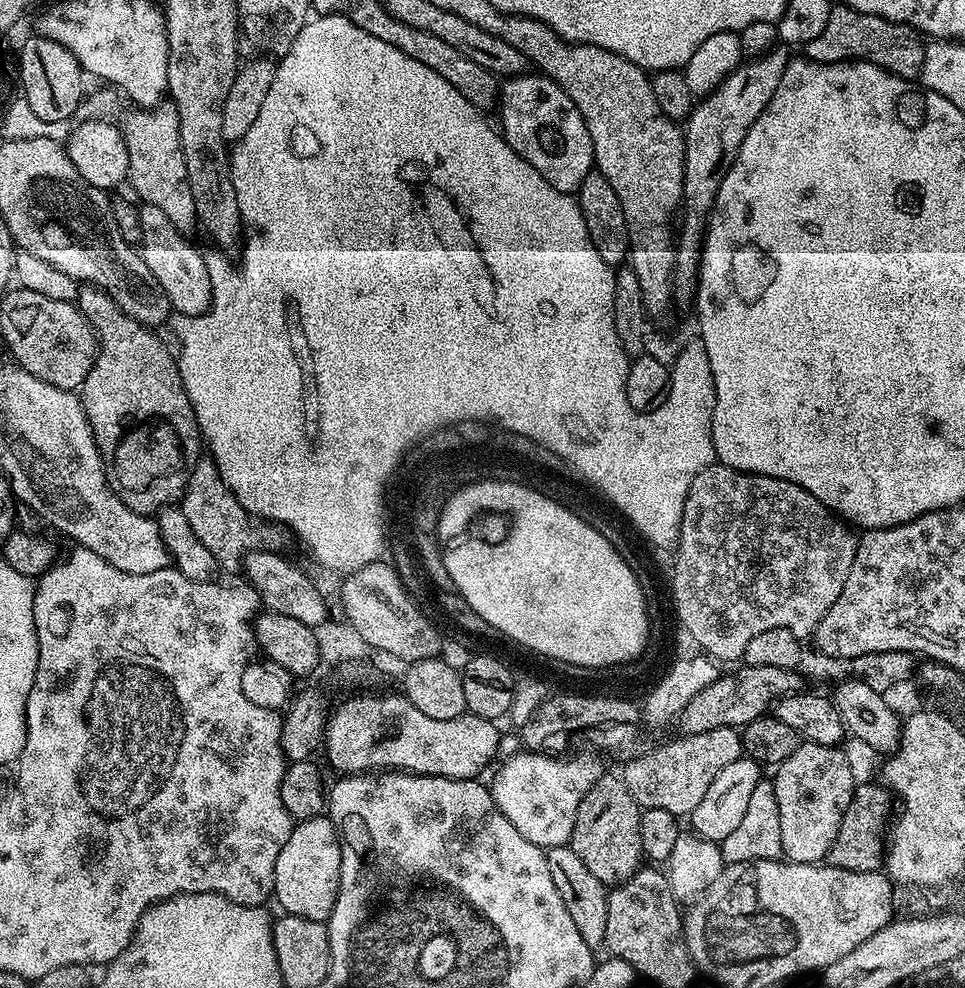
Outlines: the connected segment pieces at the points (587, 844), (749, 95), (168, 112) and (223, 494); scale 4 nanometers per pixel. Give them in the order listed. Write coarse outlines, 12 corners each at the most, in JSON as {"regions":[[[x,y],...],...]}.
{"regions":[[[619,775],[579,803],[568,847],[605,886],[645,863],[641,811]],[[745,59],[683,125],[675,279],[697,279],[708,217],[790,59]],[[176,105],[122,123],[128,180],[161,209],[187,181]],[[201,458],[184,488],[190,530],[225,573],[253,547],[253,517]]]}

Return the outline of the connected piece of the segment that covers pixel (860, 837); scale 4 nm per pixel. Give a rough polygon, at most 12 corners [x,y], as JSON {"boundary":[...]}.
{"boundary":[[857,783],[827,863],[877,871],[894,797]]}

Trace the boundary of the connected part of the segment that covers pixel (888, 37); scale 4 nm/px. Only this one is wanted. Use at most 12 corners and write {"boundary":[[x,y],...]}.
{"boundary":[[843,6],[806,45],[819,64],[865,60],[915,81],[926,40]]}

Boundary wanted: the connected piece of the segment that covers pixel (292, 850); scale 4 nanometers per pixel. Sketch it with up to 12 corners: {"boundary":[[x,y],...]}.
{"boundary":[[327,815],[292,829],[274,868],[290,916],[327,921],[342,850]]}

